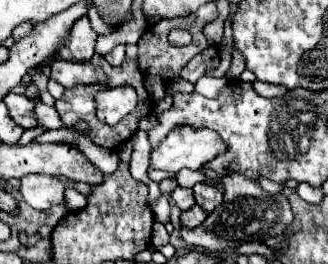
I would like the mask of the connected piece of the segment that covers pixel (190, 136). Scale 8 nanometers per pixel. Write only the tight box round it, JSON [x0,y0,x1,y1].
[151,126,227,174]

